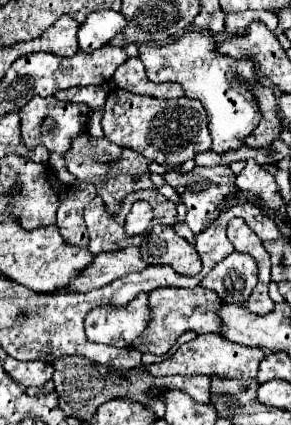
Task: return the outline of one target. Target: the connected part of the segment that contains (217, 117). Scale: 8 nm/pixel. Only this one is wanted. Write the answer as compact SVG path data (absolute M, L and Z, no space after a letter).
M188 31L168 45L146 45L144 43L144 45L140 45L140 59L146 67L146 75L150 81L154 81L154 83L176 81L182 85L182 89L186 91L188 97L194 97L204 105L204 109L208 113L208 131L214 141L212 151L224 153L228 149L238 149L240 145L244 145L244 139L252 133L252 129L260 123L262 111L258 111L258 101L254 101L254 93L250 91L250 87L254 87L254 83L262 83L256 73L254 63L250 63L250 59L230 59L228 55L218 53L216 39L212 35L200 33L200 31Z

